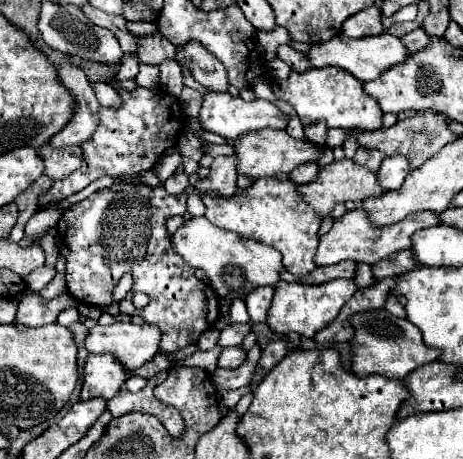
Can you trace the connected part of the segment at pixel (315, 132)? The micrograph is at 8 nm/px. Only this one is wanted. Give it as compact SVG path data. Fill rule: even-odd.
M310 123L310 125L304 125L304 133L314 143L324 143L328 127L326 127L326 123Z

